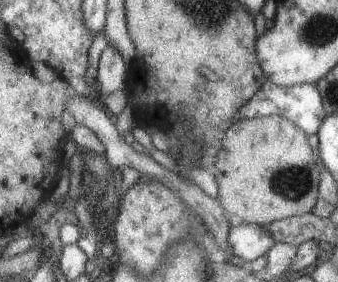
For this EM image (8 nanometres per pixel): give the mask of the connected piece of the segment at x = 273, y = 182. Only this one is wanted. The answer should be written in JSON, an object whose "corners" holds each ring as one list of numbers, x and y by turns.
{"corners":[[284,116,238,117,226,132,218,152,213,174,219,188,218,199,227,215,237,215,245,223,268,225,278,220,309,214,318,202,321,165,308,142,308,134]]}

